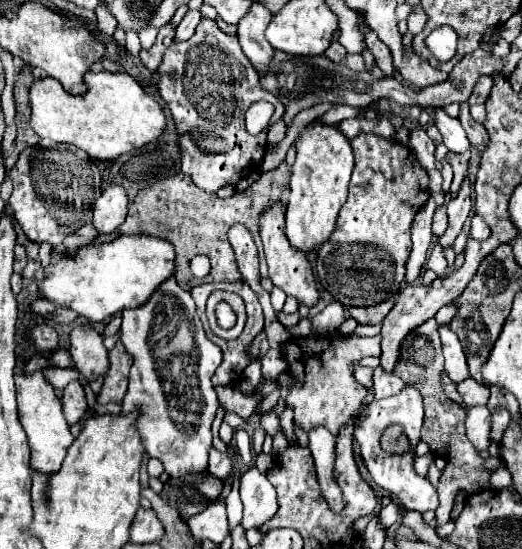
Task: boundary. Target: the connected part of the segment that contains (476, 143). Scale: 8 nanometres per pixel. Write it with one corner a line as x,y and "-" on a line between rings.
462,103
460,105
460,121
462,121
462,127
472,143
474,149
478,149
478,153
482,153
487,147
488,143
488,131
484,125
476,123
472,117
470,117
470,111
468,111
468,103

